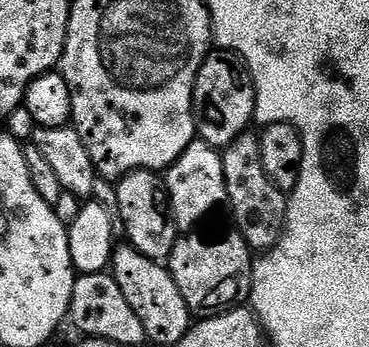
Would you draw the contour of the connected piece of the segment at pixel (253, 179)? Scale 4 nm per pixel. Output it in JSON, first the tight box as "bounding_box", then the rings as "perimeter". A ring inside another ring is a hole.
{"bounding_box":[222,134,288,253],"perimeter":[[[241,134],[229,146],[222,148],[226,206],[231,207],[231,215],[235,218],[234,230],[241,233],[243,240],[251,246],[252,252],[266,253],[277,245],[283,235],[288,196],[279,191],[273,181],[269,181],[269,173],[265,173],[265,165],[261,165],[259,135],[251,134]]]}

